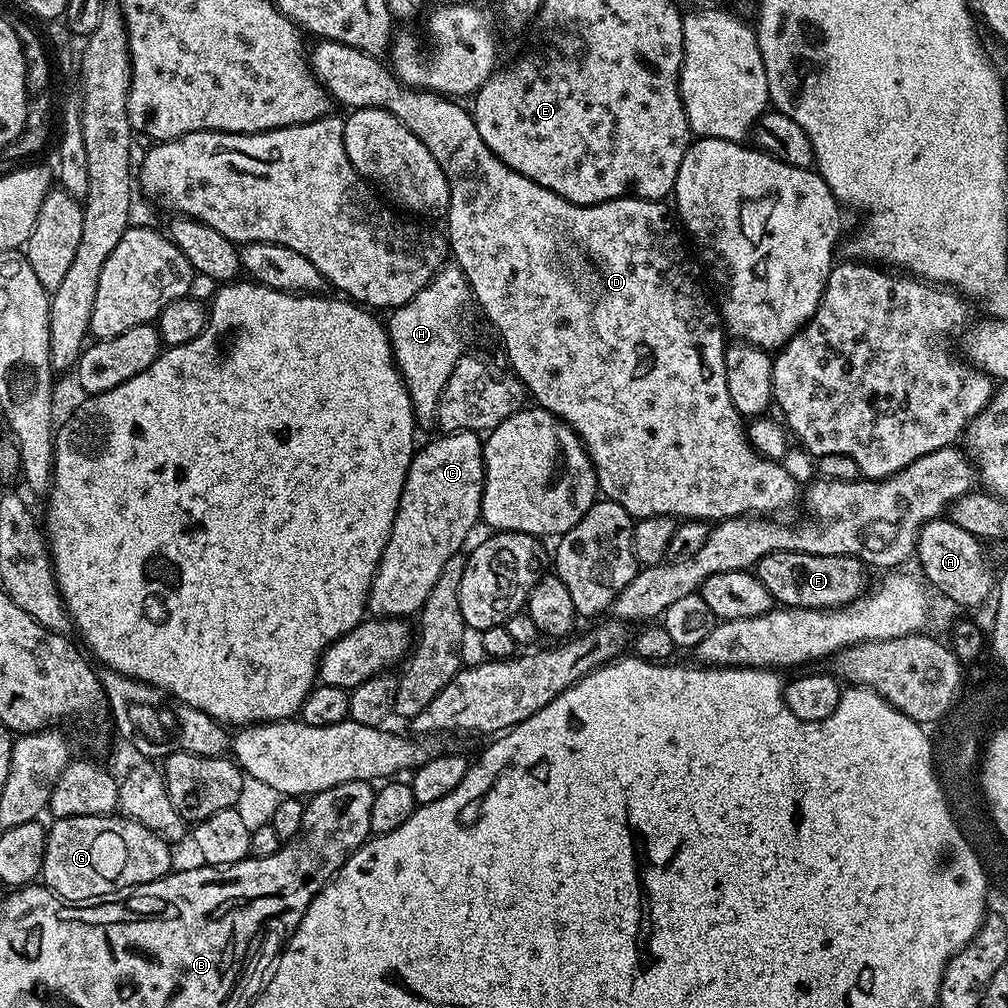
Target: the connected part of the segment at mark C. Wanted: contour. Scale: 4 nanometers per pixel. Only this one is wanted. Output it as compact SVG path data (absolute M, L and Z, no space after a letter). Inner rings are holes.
M449 432L440 434L424 449L413 455L406 482L402 486L402 494L398 502L398 510L394 518L394 526L390 530L390 538L384 547L380 564L376 567L376 576L370 586L368 595L368 612L376 618L409 618L419 613L426 602L434 582L438 582L438 574L442 574L442 566L450 562L461 551L460 548L468 540L472 527L481 523L480 503L484 493L484 450L482 440L475 432Z

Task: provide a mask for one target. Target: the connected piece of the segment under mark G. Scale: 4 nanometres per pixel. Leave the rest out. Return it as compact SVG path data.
M123 814L110 816L71 816L70 818L56 818L48 828L46 854L42 862L43 887L49 888L55 896L65 902L96 902L101 898L112 898L123 888L135 890L144 884L160 880L173 871L172 852L167 840L158 834L146 830L136 820L129 820Z

